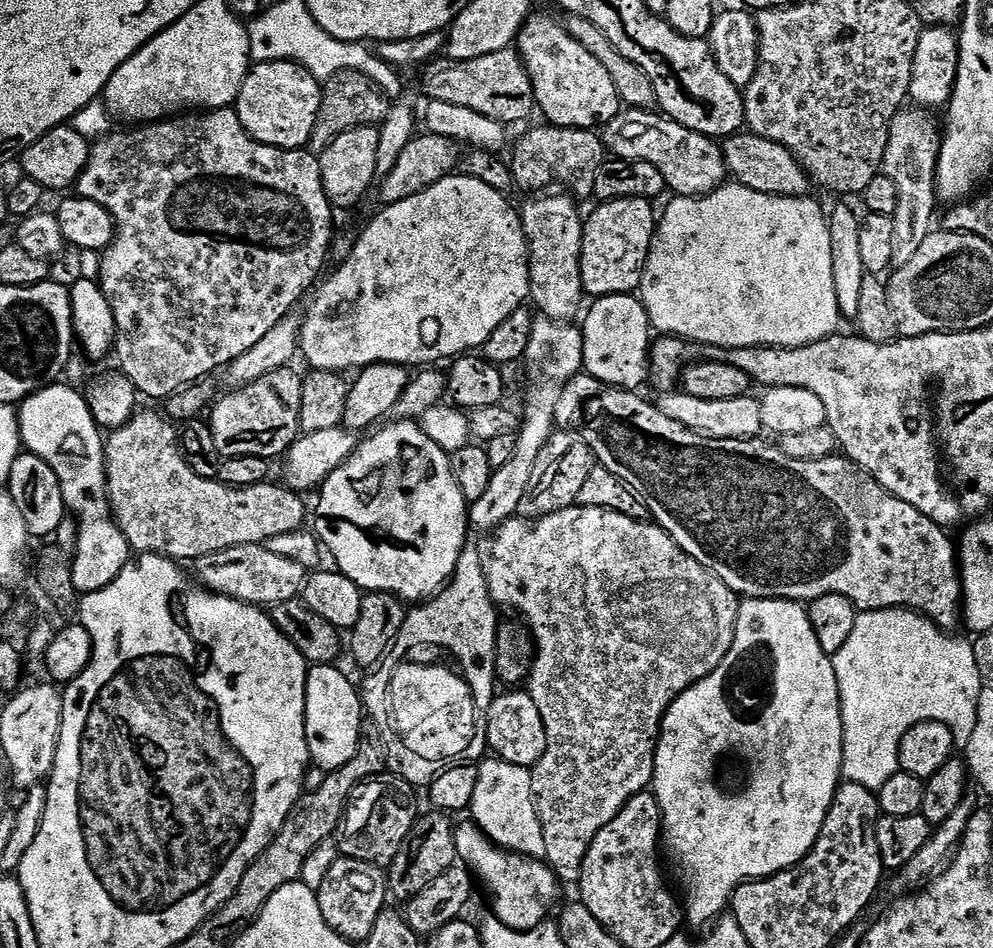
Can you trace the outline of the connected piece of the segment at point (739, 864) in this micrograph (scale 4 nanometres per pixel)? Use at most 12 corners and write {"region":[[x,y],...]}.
{"region":[[741,599],[776,652],[736,724],[716,668],[669,706],[650,791],[687,923],[797,864],[842,783],[807,607]]}

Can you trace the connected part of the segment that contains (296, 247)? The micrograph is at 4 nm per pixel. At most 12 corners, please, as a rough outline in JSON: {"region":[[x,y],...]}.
{"region":[[231,107],[91,145],[114,356],[164,402],[321,279],[311,151]]}

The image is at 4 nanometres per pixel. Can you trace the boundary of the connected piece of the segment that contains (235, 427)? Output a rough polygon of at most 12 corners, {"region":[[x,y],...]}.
{"region":[[289,366],[211,405],[221,457],[283,457],[301,435]]}

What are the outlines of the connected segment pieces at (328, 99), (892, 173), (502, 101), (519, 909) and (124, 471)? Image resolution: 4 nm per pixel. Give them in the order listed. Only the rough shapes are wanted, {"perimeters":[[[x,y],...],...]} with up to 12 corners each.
{"perimeters":[[[342,70],[322,84],[310,141],[380,126],[393,101],[374,78]],[[931,111],[890,122],[883,175],[898,186],[896,268],[934,231],[942,128]],[[515,47],[436,58],[428,100],[466,106],[505,126],[537,111]],[[455,829],[459,863],[515,932],[549,919],[561,888],[543,859]],[[167,415],[107,437],[133,553],[177,562],[305,527],[283,483],[197,474]]]}

